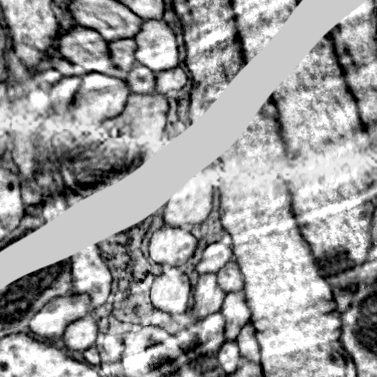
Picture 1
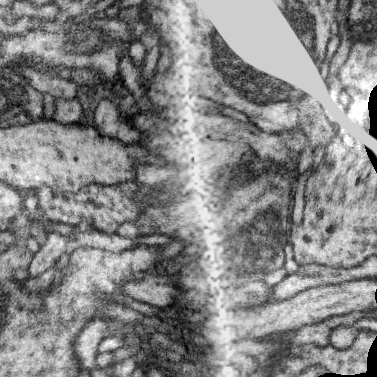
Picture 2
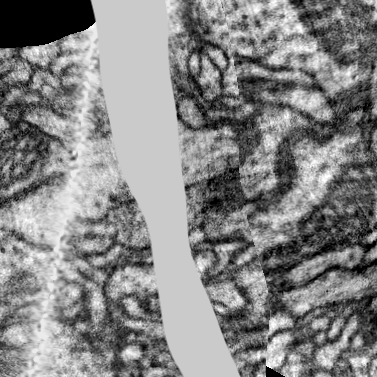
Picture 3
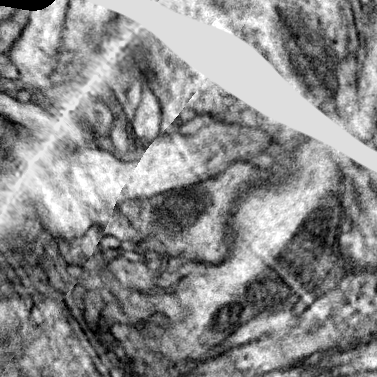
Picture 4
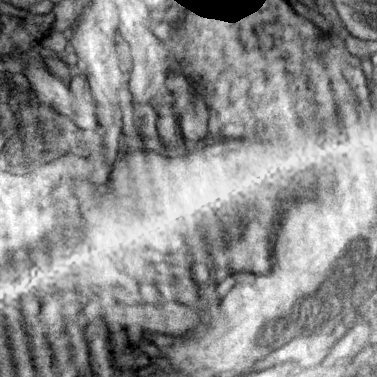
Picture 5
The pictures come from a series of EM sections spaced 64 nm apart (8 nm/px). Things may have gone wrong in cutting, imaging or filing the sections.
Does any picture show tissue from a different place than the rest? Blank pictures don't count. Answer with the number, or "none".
1

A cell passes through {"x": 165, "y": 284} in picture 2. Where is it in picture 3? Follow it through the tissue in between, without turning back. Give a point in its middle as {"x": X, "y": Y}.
{"x": 228, "y": 293}

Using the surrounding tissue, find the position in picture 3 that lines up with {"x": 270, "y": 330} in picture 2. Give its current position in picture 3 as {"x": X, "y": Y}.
{"x": 370, "y": 288}

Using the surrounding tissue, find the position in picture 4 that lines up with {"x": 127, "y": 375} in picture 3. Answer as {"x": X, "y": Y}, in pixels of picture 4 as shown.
{"x": 119, "y": 371}

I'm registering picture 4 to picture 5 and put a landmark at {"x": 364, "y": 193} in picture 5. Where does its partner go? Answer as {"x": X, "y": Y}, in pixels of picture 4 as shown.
{"x": 324, "y": 162}

